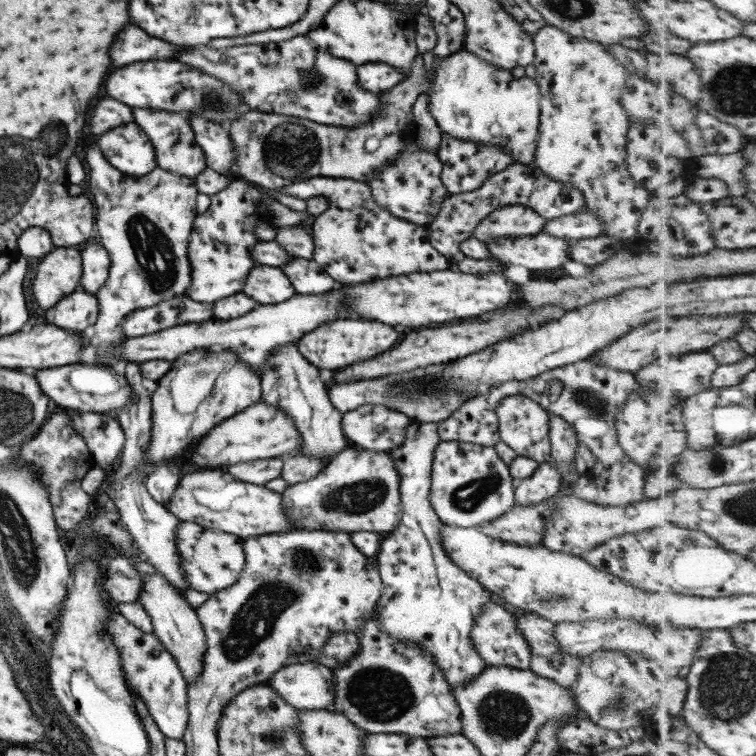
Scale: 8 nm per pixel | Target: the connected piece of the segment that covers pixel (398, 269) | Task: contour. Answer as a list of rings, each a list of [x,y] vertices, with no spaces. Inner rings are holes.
[[[315,177],[303,182],[282,187],[280,192],[306,200],[320,196],[329,200],[328,210],[314,218],[311,226],[314,241],[313,259],[332,277],[342,284],[368,284],[378,278],[388,276],[410,275],[410,272],[432,272],[449,268],[448,257],[442,256],[428,242],[428,231],[425,225],[417,225],[392,215],[373,199],[368,183],[351,179],[330,179]]]

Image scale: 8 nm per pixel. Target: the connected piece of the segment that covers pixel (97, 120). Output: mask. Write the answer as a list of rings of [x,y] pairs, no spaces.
[[[112,98],[100,100],[90,116],[90,128],[94,134],[104,134],[128,122],[135,122],[133,108],[122,106],[118,100],[112,100]]]

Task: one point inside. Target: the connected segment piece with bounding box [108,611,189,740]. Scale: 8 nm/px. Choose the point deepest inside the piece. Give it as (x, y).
(150, 671)

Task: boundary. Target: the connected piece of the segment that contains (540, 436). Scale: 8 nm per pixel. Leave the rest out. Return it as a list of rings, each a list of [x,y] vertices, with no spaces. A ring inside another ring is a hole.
[[[512,395],[503,398],[496,406],[494,416],[498,419],[498,432],[502,442],[524,456],[542,463],[552,463],[551,442],[549,439],[550,414],[537,402],[524,395]]]

